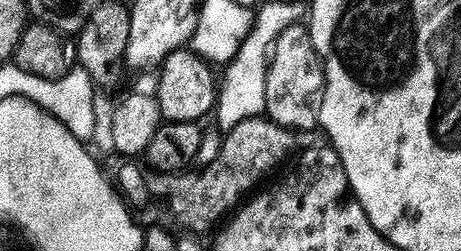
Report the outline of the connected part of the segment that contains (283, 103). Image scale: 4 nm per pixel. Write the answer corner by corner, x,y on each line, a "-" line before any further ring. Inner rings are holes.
307,23
286,26
270,49
264,107
267,119
296,134
308,132
319,125
323,97
324,61
314,50

